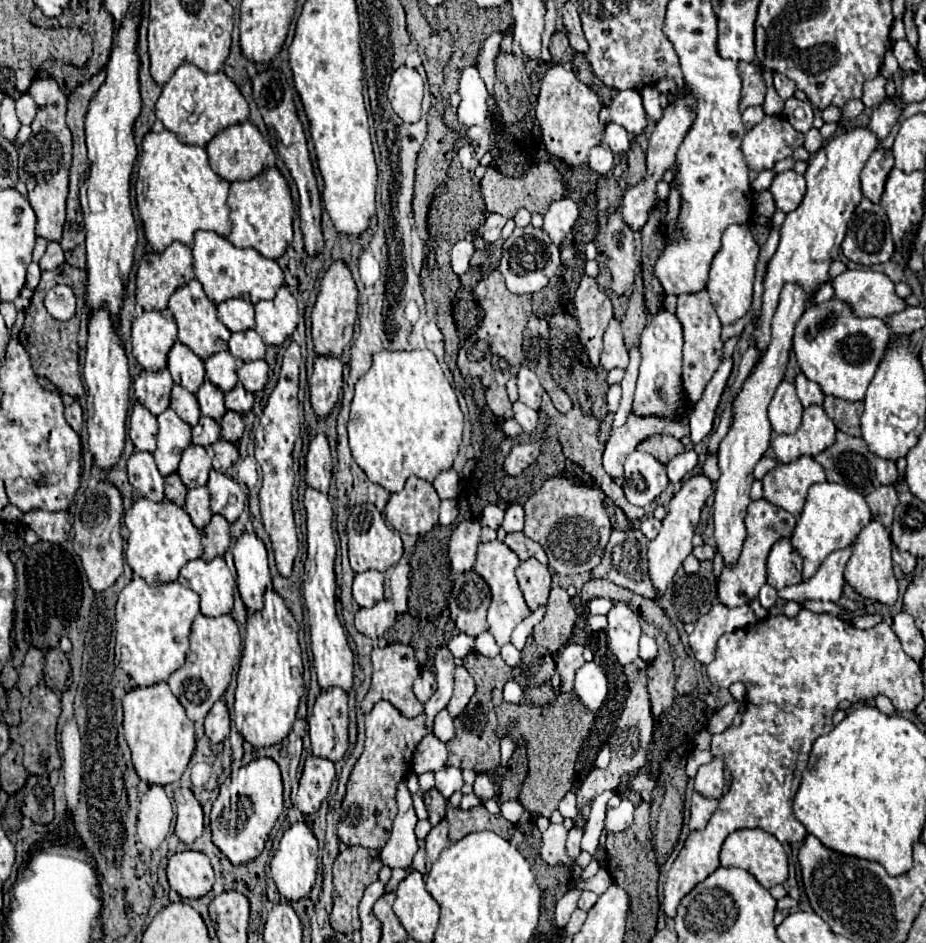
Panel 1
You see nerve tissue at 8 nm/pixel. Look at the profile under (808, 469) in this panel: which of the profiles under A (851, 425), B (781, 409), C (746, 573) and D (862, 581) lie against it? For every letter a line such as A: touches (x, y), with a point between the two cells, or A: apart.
A: apart
B: apart
C: touches (780, 507)
D: apart

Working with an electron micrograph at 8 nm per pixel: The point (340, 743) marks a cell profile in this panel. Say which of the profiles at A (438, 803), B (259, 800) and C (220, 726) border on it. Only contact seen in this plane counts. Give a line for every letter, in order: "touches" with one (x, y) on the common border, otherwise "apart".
A: apart
B: apart
C: apart

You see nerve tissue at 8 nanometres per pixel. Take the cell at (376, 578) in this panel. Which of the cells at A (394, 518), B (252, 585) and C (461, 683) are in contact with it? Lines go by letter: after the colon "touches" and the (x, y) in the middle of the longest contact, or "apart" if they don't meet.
A: apart
B: apart
C: apart

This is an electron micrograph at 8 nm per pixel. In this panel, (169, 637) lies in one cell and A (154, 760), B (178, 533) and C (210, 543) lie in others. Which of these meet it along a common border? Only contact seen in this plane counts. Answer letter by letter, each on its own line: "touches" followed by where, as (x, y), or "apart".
A: touches (152, 684)
B: touches (152, 585)
C: apart

